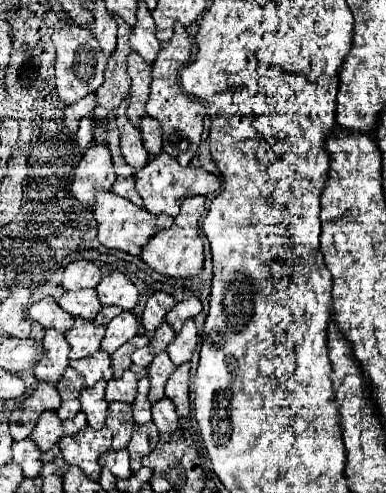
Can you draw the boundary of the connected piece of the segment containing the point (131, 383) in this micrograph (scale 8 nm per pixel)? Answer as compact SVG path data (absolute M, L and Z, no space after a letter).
M129 369L123 373L121 379L113 379L107 383L107 395L105 399L109 403L113 401L121 401L121 403L133 403L135 401L135 395L137 395L137 375Z

